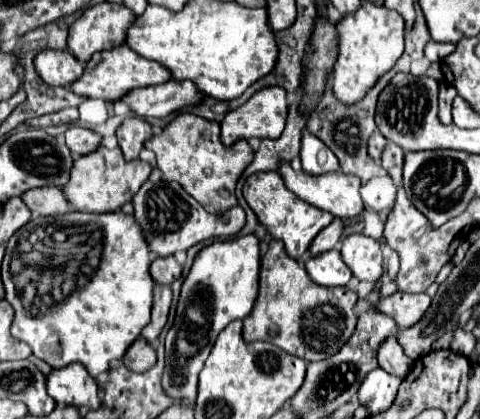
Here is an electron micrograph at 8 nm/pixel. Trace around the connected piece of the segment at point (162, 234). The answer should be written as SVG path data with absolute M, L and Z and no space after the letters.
M149 182L141 186L141 190L133 196L135 220L143 230L143 238L149 244L149 250L155 256L171 256L179 250L189 250L191 246L207 240L207 238L231 238L245 224L245 212L241 206L233 206L223 214L209 214L203 206L187 196L183 188L175 182Z

